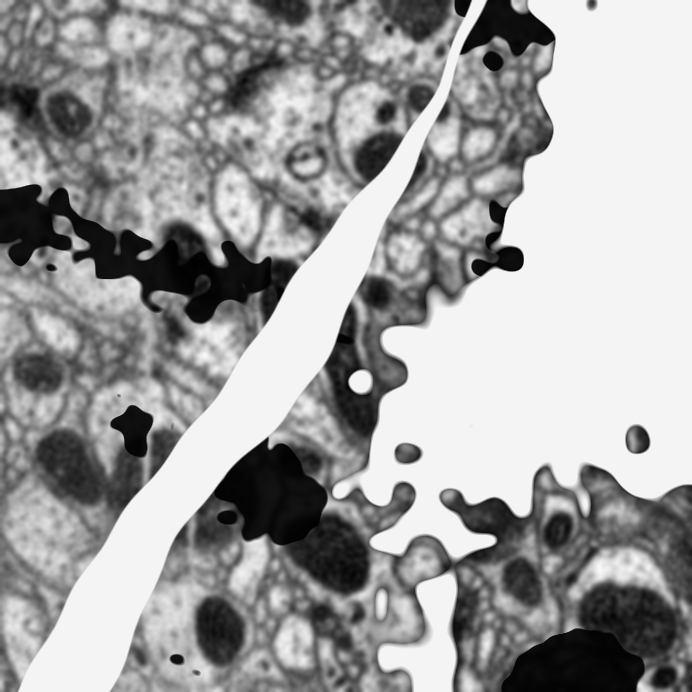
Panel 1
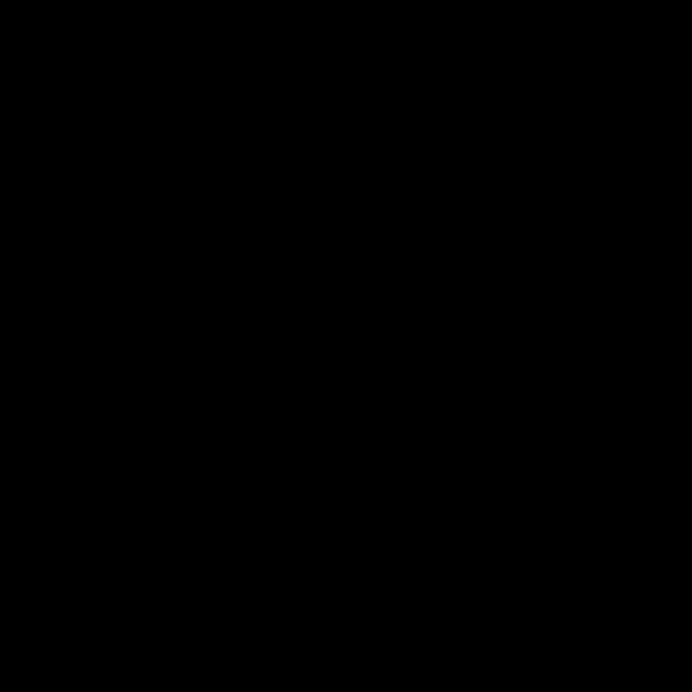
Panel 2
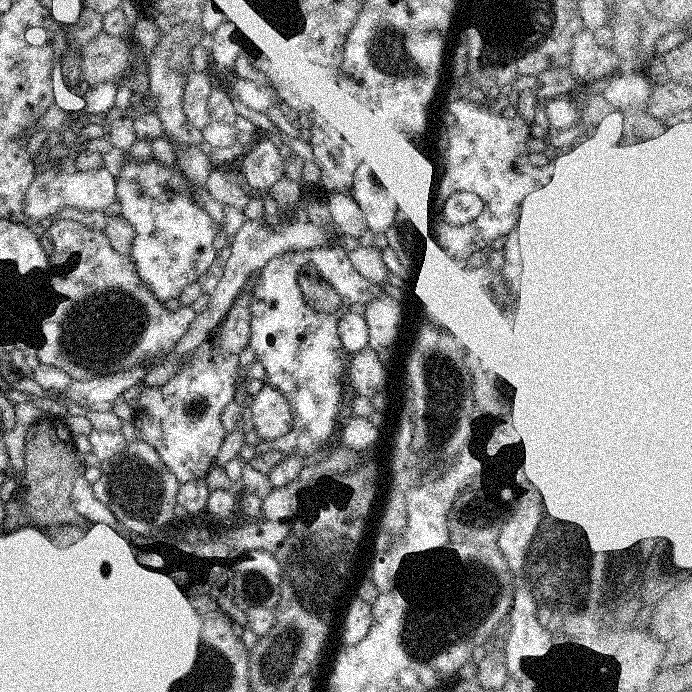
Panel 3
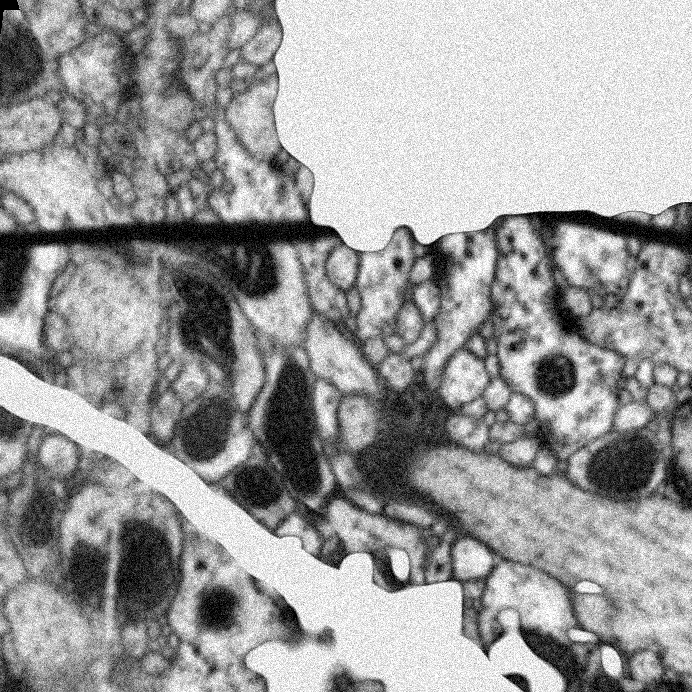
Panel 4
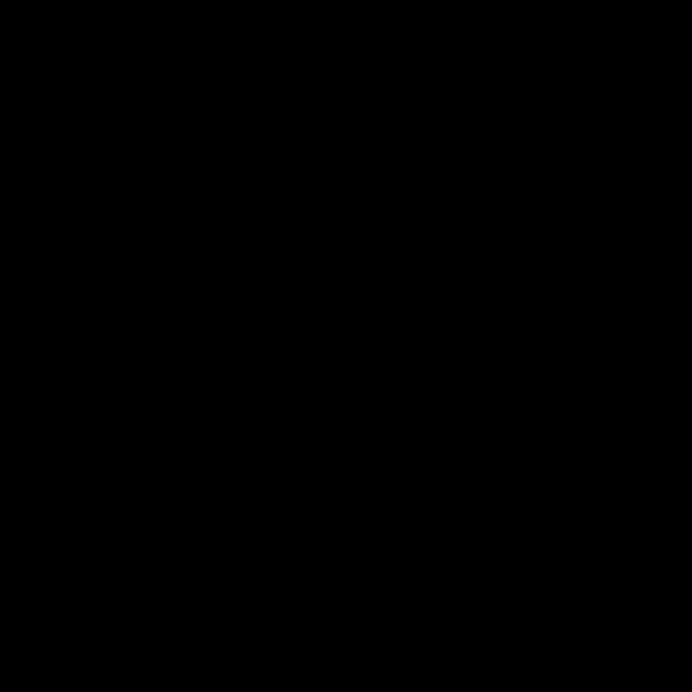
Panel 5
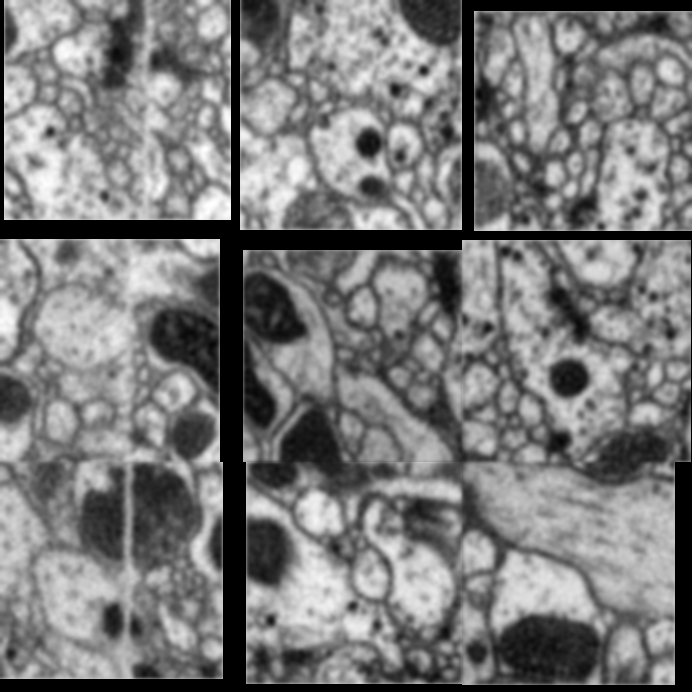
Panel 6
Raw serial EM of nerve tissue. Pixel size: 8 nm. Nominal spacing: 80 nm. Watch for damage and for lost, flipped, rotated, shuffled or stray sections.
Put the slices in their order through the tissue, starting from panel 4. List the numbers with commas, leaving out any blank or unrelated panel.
4, 6, 3, 1

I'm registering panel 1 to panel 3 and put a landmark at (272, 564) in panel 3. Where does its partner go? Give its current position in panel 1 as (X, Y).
(540, 510)

